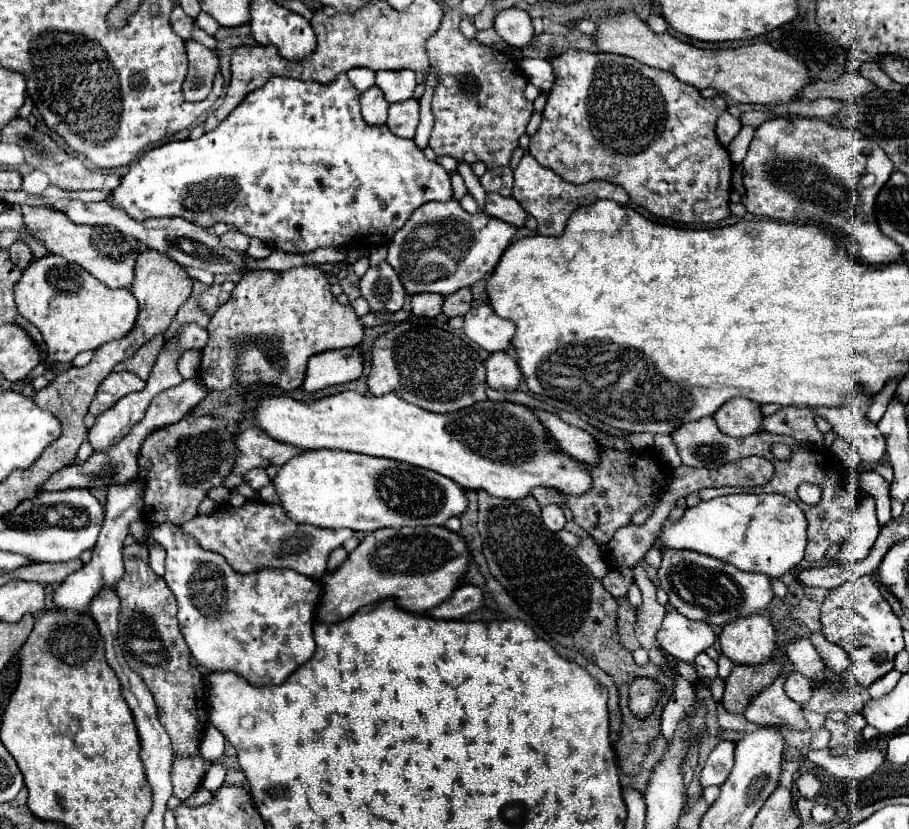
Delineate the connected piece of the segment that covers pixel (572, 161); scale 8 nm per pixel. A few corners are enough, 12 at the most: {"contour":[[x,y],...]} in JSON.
{"contour":[[568,49],[530,155],[658,219],[728,219],[728,109]]}

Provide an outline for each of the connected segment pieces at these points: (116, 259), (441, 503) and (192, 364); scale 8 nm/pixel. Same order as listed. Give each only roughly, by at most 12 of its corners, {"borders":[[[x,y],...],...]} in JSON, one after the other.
{"borders":[[[22,207],[48,253],[130,287],[138,241],[116,227],[72,223],[52,207]],[[304,451],[272,485],[324,529],[444,525],[464,489],[408,463]],[[186,349],[178,357],[184,379],[200,371],[200,349]]]}

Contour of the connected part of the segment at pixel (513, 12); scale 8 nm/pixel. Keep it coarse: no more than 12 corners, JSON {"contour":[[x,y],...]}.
{"contour":[[510,7],[494,17],[494,31],[512,47],[532,43],[528,11]]}

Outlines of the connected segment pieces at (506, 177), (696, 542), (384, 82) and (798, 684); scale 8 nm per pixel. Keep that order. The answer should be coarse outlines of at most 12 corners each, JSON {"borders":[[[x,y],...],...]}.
{"borders":[[[512,167],[490,169],[480,177],[486,191],[512,195]],[[744,493],[666,521],[656,547],[782,577],[804,559],[792,499]],[[410,69],[380,71],[376,85],[388,103],[412,99]],[[798,671],[788,673],[784,689],[796,703],[806,703],[812,695]]]}

